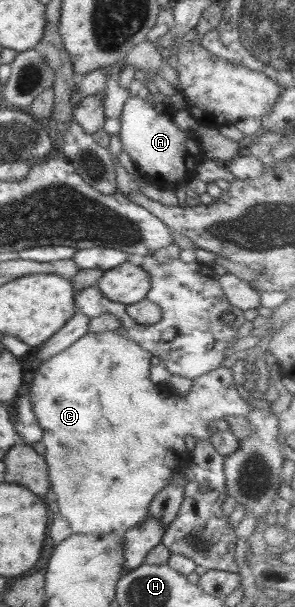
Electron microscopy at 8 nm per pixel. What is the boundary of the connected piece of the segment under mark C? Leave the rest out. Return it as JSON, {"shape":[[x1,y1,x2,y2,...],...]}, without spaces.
{"shape":[[88,332,86,336,76,340,69,348,66,348,59,354,54,354,51,358,39,363,39,372,35,372,33,378,33,386,31,386,31,403,33,412,38,420,39,426,43,429,41,442,45,445,45,462,47,463,47,474,49,479,50,492,57,497,56,505,60,515,67,521,67,526,71,528,71,532,75,535,97,535,105,536,109,532,113,534,122,534,129,528,137,527,149,515,149,505,153,497,164,486,171,482,175,468,175,454,179,458,185,460,185,456,189,458,189,451,184,444,185,436,193,436,197,439,209,441,211,432,207,430,207,425,219,418,227,418,227,416,249,416,252,407,248,404,236,390,234,378,231,368,219,367,207,374,192,379,193,386,187,392,186,396,179,396,169,387,153,384,149,378,149,368,151,368,152,354,149,354,144,348,138,346,129,337,121,336,117,332,97,332,91,334]]}

